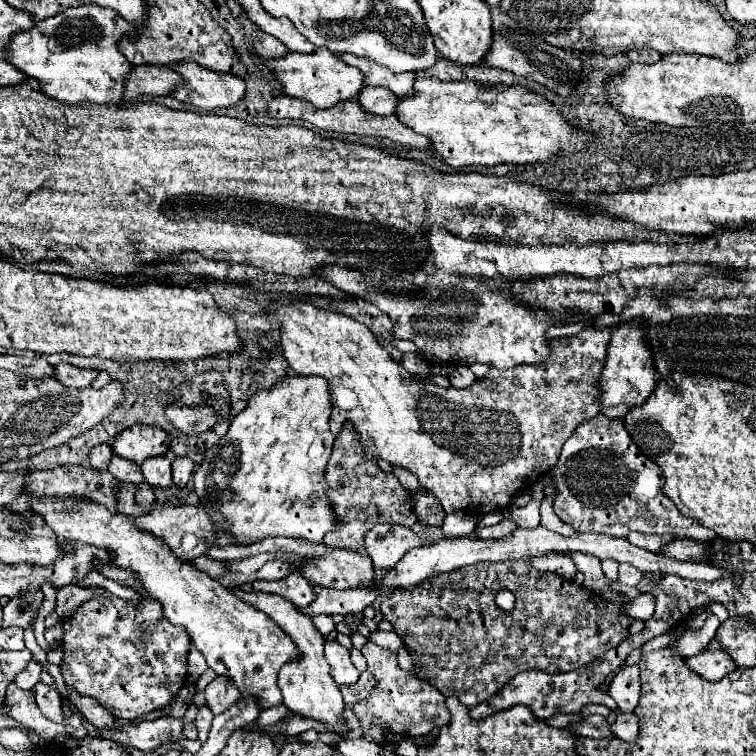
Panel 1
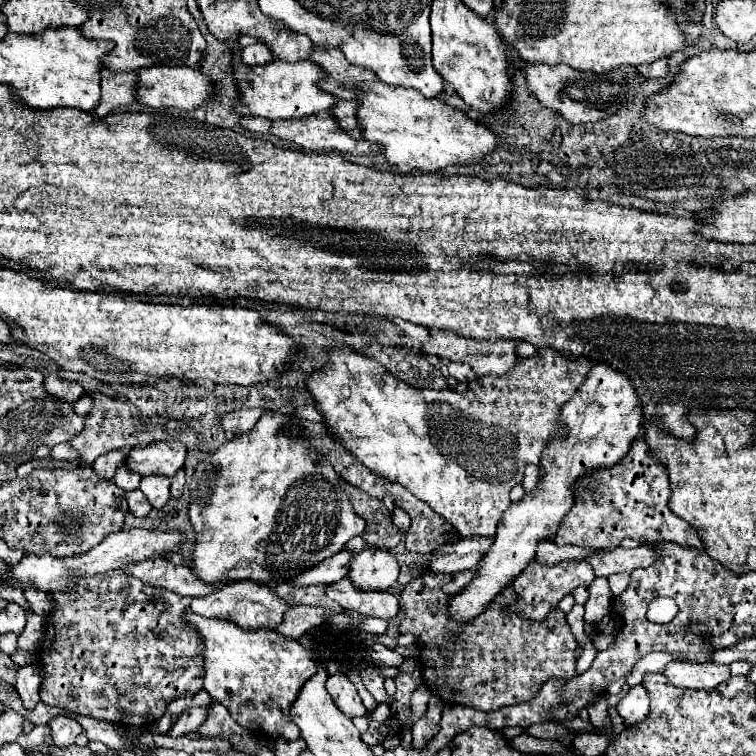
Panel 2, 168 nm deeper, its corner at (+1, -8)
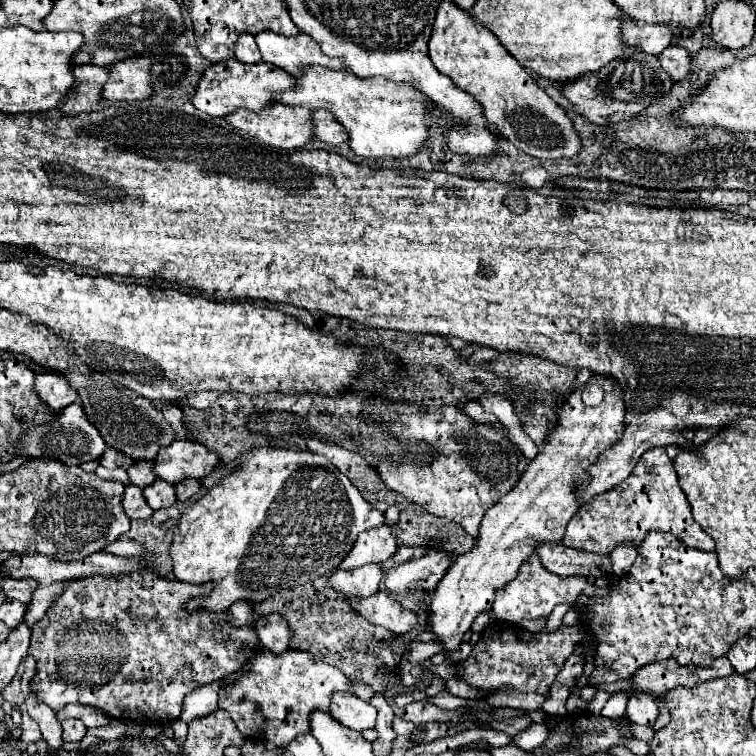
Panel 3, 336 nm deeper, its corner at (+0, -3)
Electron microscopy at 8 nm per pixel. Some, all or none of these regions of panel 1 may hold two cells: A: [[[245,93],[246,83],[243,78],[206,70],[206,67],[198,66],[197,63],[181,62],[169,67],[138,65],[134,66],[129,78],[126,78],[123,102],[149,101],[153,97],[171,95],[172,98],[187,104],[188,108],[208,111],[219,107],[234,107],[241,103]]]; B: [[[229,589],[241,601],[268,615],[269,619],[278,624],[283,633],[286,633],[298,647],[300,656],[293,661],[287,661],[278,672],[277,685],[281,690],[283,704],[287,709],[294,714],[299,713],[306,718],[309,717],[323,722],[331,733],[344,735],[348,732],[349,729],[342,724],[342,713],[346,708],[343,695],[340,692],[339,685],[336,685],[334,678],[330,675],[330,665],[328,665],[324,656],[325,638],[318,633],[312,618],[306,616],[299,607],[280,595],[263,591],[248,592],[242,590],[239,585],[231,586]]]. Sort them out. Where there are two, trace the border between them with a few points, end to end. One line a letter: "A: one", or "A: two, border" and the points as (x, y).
A: two, border (171, 66), (185, 80), (171, 94)
B: one

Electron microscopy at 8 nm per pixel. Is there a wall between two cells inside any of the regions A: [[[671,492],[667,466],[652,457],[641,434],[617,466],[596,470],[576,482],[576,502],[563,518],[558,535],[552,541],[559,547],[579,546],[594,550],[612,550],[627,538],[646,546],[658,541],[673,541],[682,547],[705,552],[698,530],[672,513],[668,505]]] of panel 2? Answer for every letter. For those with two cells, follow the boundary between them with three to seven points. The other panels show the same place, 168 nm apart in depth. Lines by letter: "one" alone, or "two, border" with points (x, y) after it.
A: one

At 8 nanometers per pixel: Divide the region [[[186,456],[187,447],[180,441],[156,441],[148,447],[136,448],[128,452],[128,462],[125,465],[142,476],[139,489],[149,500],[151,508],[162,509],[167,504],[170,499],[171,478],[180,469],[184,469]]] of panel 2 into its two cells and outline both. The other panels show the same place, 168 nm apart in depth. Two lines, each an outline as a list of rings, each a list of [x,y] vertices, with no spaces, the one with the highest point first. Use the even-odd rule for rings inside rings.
[[[156,441],[145,448],[128,452],[126,467],[142,477],[159,475],[173,478],[180,469],[184,469],[187,447],[180,441]]]
[[[148,475],[141,478],[139,489],[149,500],[151,508],[162,509],[170,499],[171,478]]]

